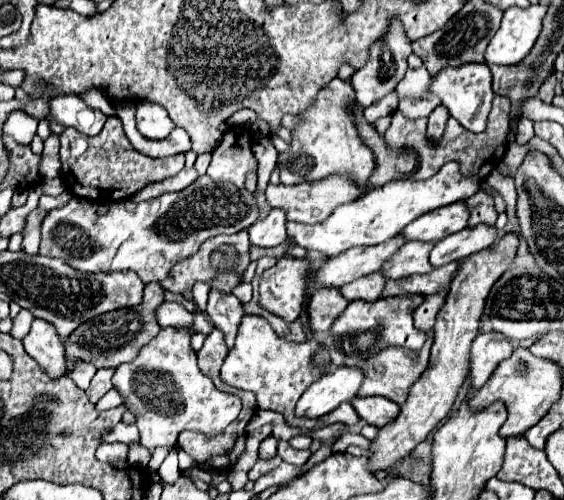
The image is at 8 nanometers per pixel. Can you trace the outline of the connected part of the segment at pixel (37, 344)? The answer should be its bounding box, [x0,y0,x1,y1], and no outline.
[21,320,65,380]

